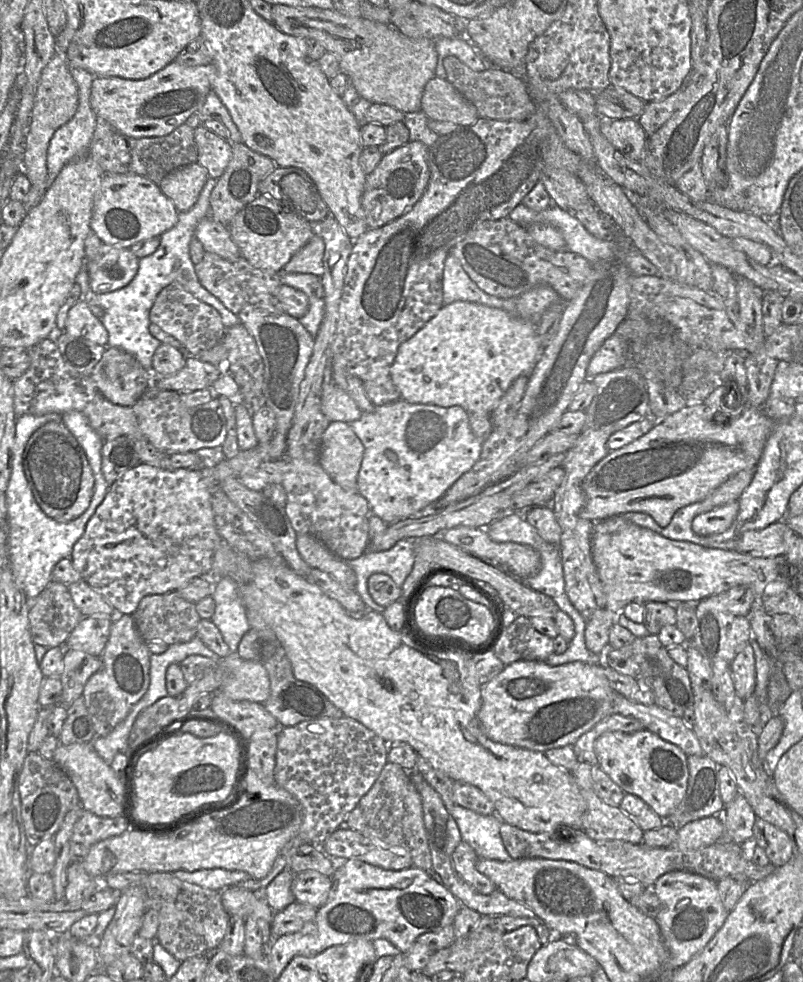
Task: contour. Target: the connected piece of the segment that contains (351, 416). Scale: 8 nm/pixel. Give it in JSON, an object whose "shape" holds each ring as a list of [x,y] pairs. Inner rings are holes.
{"shape":[[[333,383],[325,387],[323,391],[321,410],[329,421],[346,423],[358,420],[362,414],[355,401]]]}

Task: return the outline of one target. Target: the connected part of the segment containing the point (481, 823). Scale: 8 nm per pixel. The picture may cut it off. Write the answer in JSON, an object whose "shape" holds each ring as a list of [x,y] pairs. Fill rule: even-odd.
{"shape":[[[455,805],[449,814],[458,825],[461,840],[469,844],[479,858],[508,861],[508,854],[501,835],[503,822],[497,815],[482,815]]]}

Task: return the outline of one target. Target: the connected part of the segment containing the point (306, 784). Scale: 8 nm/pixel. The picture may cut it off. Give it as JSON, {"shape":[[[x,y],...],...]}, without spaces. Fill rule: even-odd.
{"shape":[[[343,716],[339,719],[317,718],[294,726],[278,729],[274,776],[276,784],[291,793],[300,803],[303,812],[302,824],[297,834],[279,852],[269,874],[260,880],[249,879],[236,887],[252,891],[265,900],[265,888],[282,871],[288,869],[290,858],[304,844],[317,844],[341,826],[346,816],[357,806],[371,789],[382,769],[388,763],[388,743],[358,721]]]}

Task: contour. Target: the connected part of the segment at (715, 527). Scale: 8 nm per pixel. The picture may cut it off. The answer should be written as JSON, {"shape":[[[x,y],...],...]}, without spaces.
{"shape":[[[737,500],[717,506],[710,511],[698,514],[692,521],[692,530],[700,536],[720,534],[729,529],[739,510]]]}

